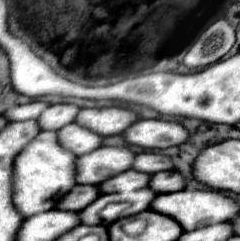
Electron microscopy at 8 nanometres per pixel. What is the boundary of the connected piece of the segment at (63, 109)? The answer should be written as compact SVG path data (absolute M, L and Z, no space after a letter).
M54 104L48 106L38 118L38 126L40 130L60 130L62 126L74 122L74 114L78 114L78 106L74 104Z

